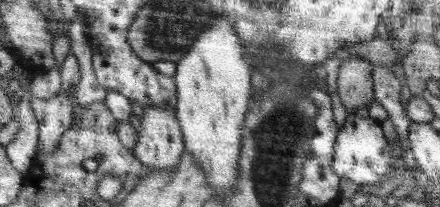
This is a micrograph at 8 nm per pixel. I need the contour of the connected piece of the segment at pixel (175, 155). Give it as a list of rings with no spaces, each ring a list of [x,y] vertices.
[[[162,108],[144,110],[140,142],[134,154],[150,168],[150,172],[176,170],[184,152],[186,144],[178,116]]]

